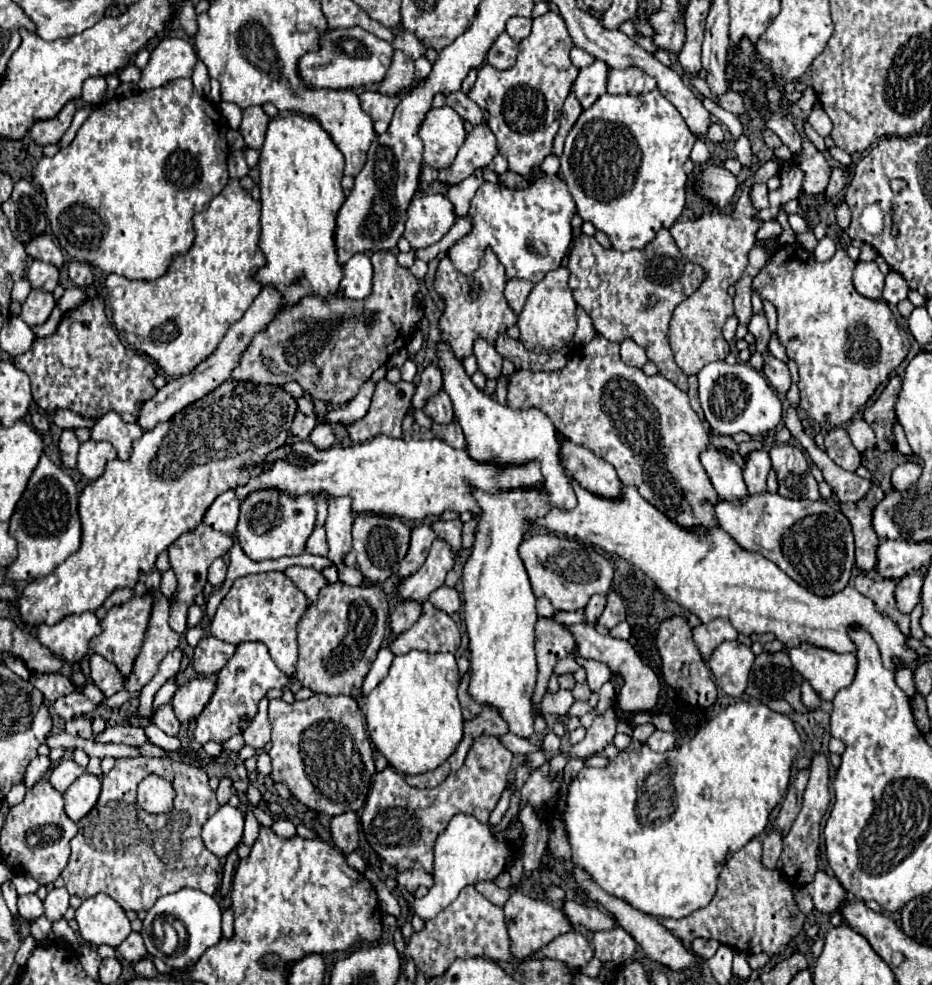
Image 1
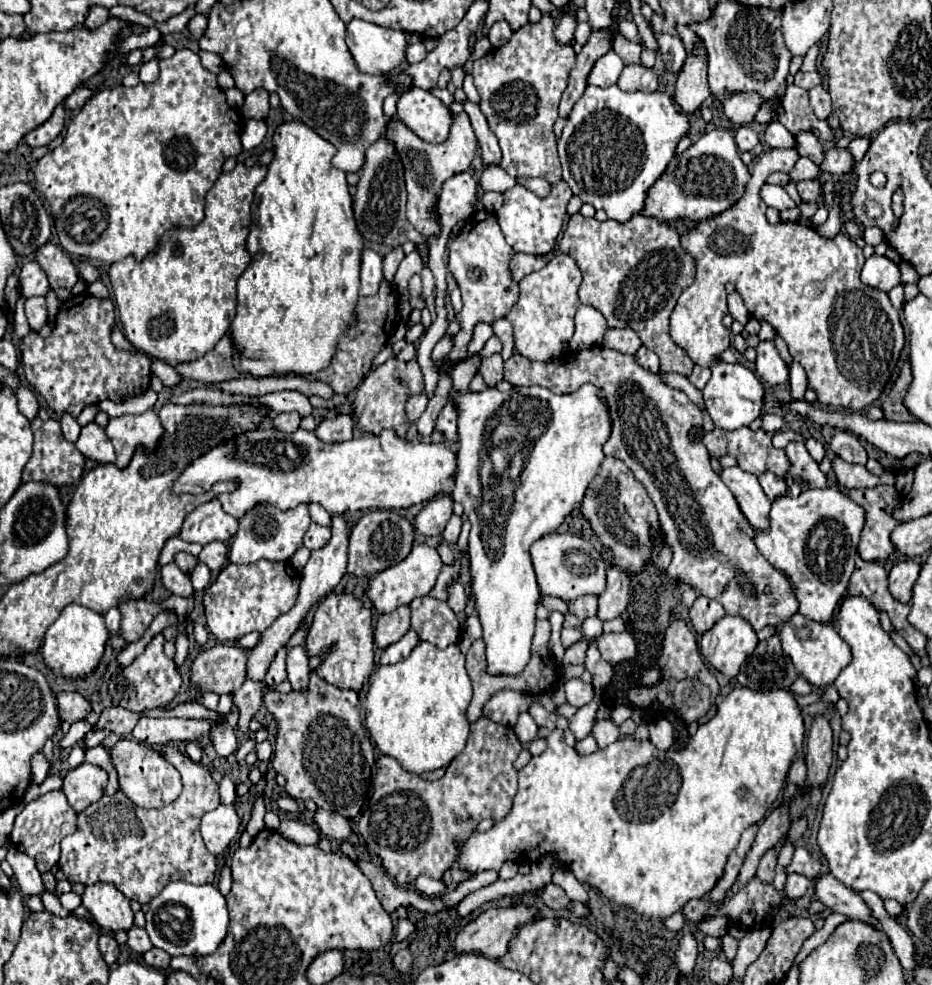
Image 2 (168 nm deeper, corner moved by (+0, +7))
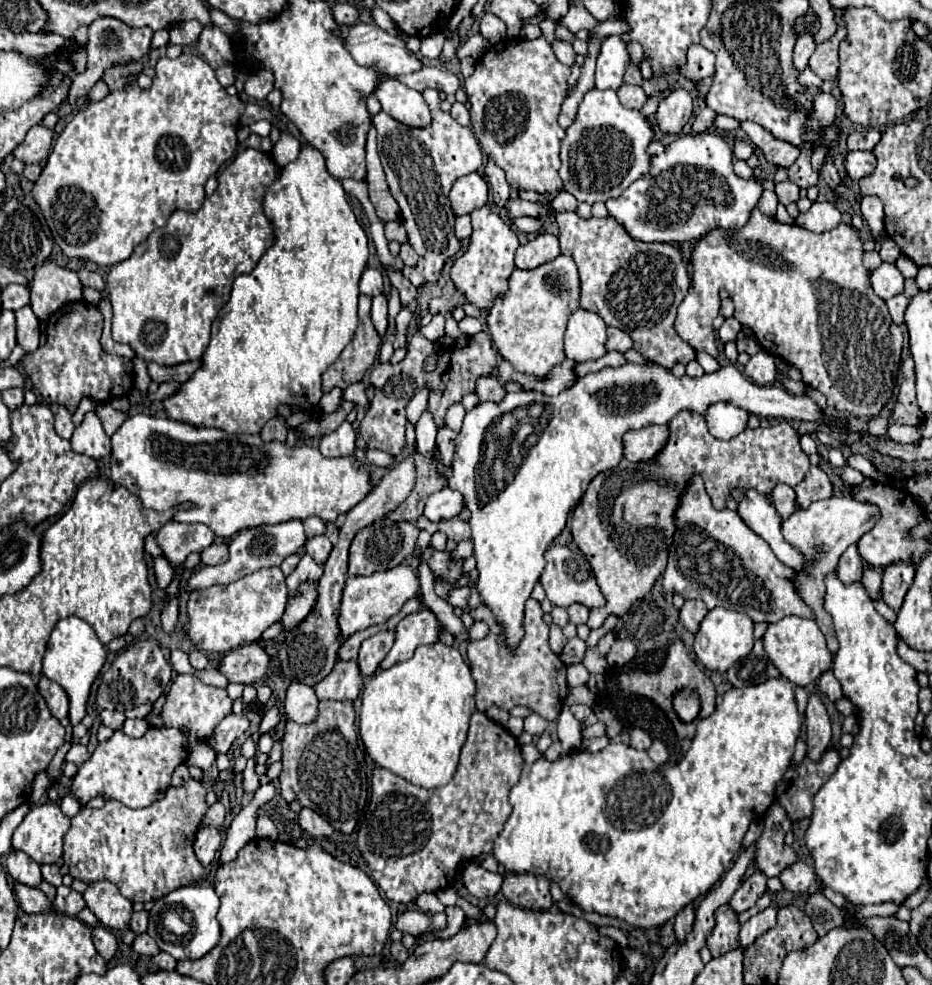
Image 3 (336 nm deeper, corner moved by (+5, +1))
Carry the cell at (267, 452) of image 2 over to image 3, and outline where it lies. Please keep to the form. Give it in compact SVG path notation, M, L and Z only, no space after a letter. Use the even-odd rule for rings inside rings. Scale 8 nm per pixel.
M133 415L133 417L127 417L125 423L111 435L111 445L113 445L113 451L111 451L111 481L113 485L117 487L127 487L131 491L135 491L141 501L143 497L147 499L147 503L143 503L145 507L151 507L153 511L169 511L173 509L175 505L183 503L183 501L193 501L197 507L195 509L187 509L187 511L177 511L173 515L175 521L183 521L183 523L205 523L207 527L211 527L215 531L217 537L231 537L235 535L237 531L245 529L245 527L255 527L255 525L261 525L261 523L283 523L283 521L291 521L291 519L305 519L309 515L317 515L321 517L323 521L337 521L339 515L351 511L357 503L361 503L371 491L373 491L373 483L371 483L371 473L369 473L369 465L361 463L361 465L355 465L357 457L355 455L347 455L347 457L323 457L319 453L317 447L313 445L295 445L295 447L289 447L287 443L279 443L279 441L271 441L271 443L265 443L259 435L249 435L249 433L241 433L241 435L233 435L233 433L227 433L223 429L205 429L205 427L193 427L193 425L187 425L187 423L181 423L181 421L173 421L173 419L161 419L161 417L151 417L151 415Z

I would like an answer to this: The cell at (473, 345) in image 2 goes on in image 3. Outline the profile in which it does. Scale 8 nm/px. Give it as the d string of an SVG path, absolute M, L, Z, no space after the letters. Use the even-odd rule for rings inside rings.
M465 317L465 319L459 323L459 329L461 329L465 335L473 337L473 335L477 335L477 333L483 331L483 325L481 325L481 321L475 319L475 317Z

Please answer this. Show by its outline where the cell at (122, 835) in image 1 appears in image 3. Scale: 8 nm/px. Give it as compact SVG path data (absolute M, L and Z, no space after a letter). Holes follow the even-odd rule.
M189 779L181 787L169 787L167 795L149 809L127 809L115 801L107 801L103 809L81 807L81 811L71 817L71 829L63 837L63 861L69 867L69 875L87 885L107 879L117 885L121 895L133 903L155 901L179 887L197 883L203 877L203 865L193 853L193 841L209 809L205 795L207 789L201 785L201 781Z

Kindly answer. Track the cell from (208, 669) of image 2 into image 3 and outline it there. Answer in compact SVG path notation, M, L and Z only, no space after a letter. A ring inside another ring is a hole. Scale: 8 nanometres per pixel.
M259 643L243 645L233 651L227 651L219 659L217 671L227 677L229 683L253 685L257 683L269 669L269 657Z

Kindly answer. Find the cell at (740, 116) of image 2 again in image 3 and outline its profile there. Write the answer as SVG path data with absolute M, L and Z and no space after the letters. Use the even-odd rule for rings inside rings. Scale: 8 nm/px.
M705 107L705 109L697 115L697 119L695 119L695 123L693 123L693 131L695 131L695 133L707 131L707 129L713 125L715 119L717 119L717 113L711 111L709 107Z

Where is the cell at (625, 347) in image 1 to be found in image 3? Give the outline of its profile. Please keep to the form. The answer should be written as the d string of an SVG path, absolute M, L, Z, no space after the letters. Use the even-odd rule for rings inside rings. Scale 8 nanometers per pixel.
M607 327L607 343L605 343L607 351L629 351L633 347L633 341L627 333L615 329L615 327Z

